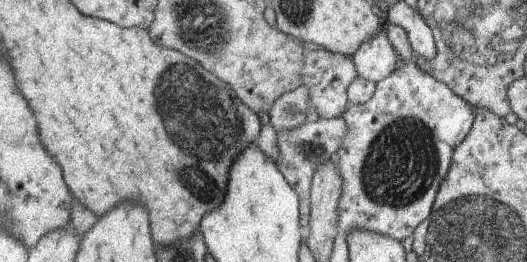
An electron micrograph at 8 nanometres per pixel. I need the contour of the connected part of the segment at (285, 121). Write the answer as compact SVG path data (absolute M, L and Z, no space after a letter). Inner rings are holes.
M302 85L276 101L269 117L277 132L293 130L308 121L308 109L311 107L309 93L309 87Z

